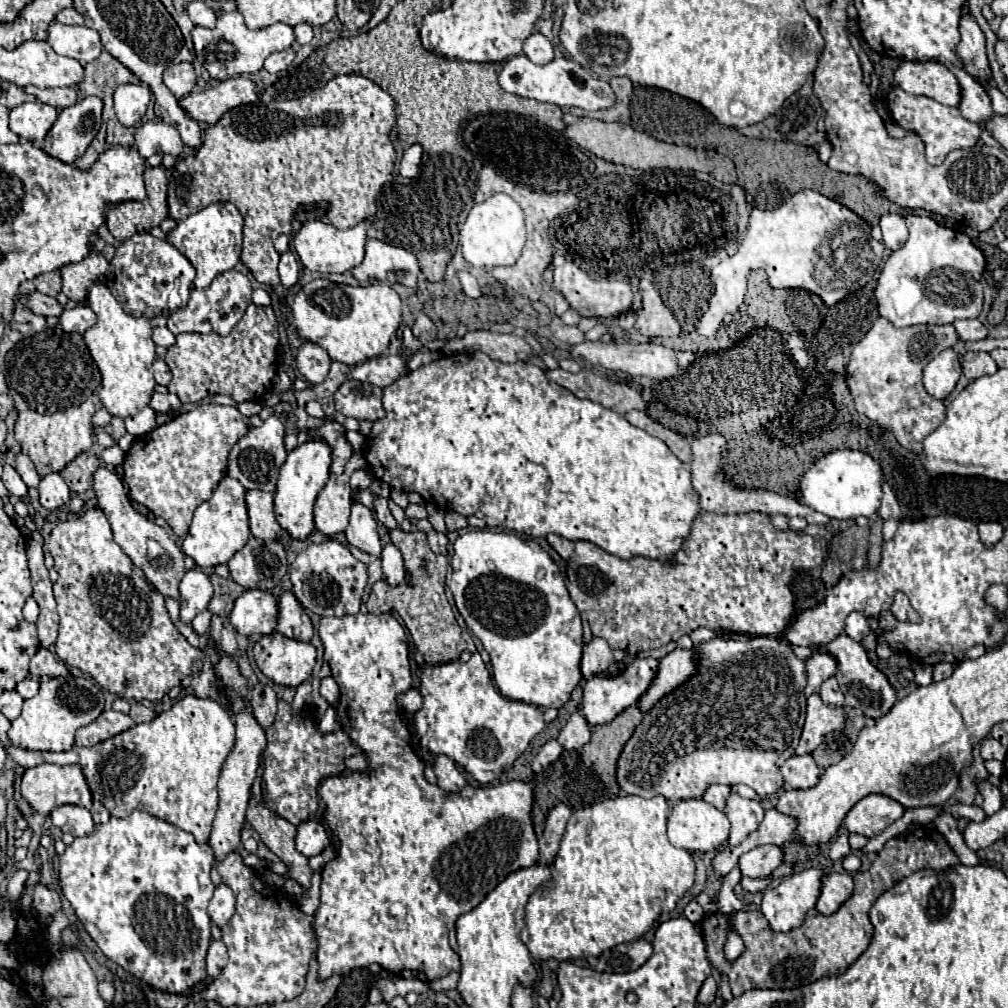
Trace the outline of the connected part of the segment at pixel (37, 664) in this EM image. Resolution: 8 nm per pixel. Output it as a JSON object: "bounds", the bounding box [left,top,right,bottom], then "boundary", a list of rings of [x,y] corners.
{"bounds":[30,648,68,678],"boundary":[[[40,648],[30,660],[30,674],[38,676],[38,678],[68,676],[68,668],[58,658],[54,658],[54,654],[50,650]]]}

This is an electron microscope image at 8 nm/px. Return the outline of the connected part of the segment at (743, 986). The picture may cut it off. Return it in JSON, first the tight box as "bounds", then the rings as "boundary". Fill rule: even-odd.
{"bounds":[700,826,958,996],"boundary":[[[928,826],[916,828],[910,836],[888,840],[878,852],[878,860],[874,860],[870,870],[854,874],[854,894],[840,906],[838,912],[822,916],[818,910],[810,910],[804,924],[786,934],[770,930],[764,918],[754,920],[754,912],[736,912],[730,916],[722,912],[704,914],[700,926],[702,936],[706,936],[708,960],[718,970],[718,974],[728,976],[734,996],[740,996],[752,988],[794,988],[798,984],[812,984],[826,976],[840,976],[870,944],[872,924],[868,920],[868,910],[880,894],[898,884],[904,876],[910,876],[918,870],[942,870],[954,864],[958,864],[958,858],[938,830]],[[730,930],[734,930],[744,940],[744,952],[734,962],[726,960],[723,952]],[[710,936],[714,938],[714,942],[710,942]]]}

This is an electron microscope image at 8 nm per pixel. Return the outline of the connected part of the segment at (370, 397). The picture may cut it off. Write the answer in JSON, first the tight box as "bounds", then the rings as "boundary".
{"bounds":[336,380,384,420],"boundary":[[[348,380],[344,382],[336,394],[336,410],[344,416],[352,416],[356,420],[378,420],[384,416],[382,412],[382,388],[366,384],[366,382],[356,382]]]}

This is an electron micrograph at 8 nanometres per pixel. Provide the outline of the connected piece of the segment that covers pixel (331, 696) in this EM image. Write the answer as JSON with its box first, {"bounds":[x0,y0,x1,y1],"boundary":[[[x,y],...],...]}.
{"bounds":[320,678,340,706],"boundary":[[[332,678],[322,680],[322,684],[320,684],[320,694],[328,700],[328,704],[330,704],[330,706],[336,706],[336,704],[338,704],[338,700],[340,700],[338,684],[336,684]]]}

